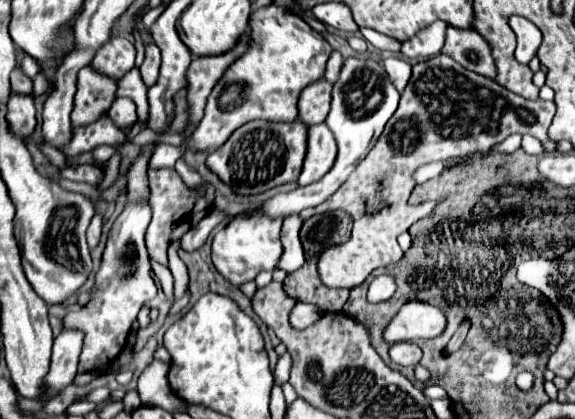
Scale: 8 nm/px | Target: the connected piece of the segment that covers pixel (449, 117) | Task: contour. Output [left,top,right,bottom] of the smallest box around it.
[299,26,556,290]

